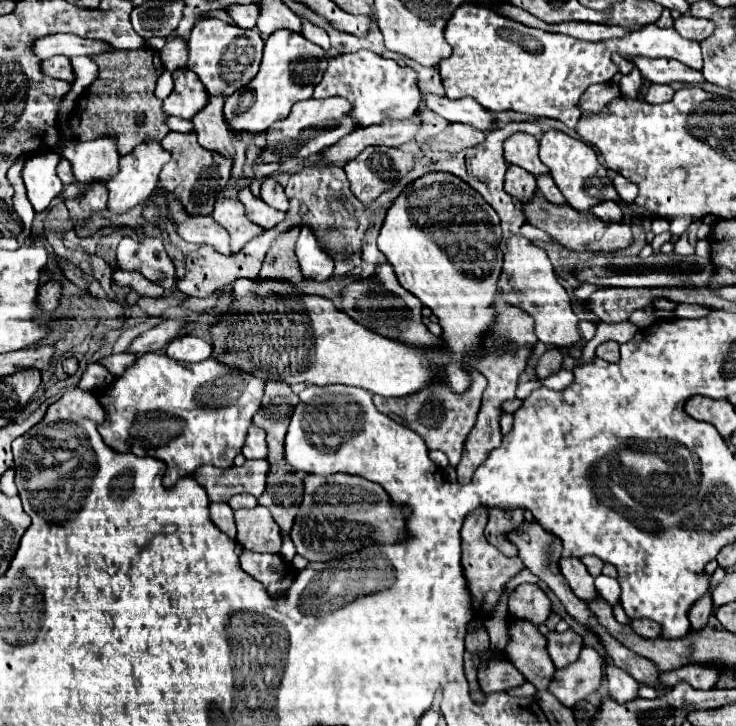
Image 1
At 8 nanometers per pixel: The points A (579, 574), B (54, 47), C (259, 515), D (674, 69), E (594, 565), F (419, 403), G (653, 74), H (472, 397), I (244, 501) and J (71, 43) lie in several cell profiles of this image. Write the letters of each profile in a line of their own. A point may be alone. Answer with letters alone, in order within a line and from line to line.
A
B J
C
D G
E
F H
I

